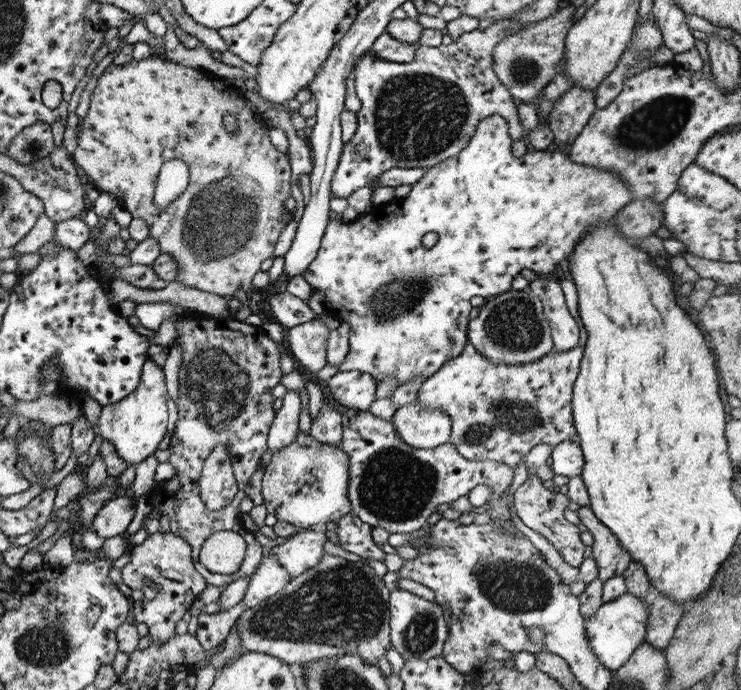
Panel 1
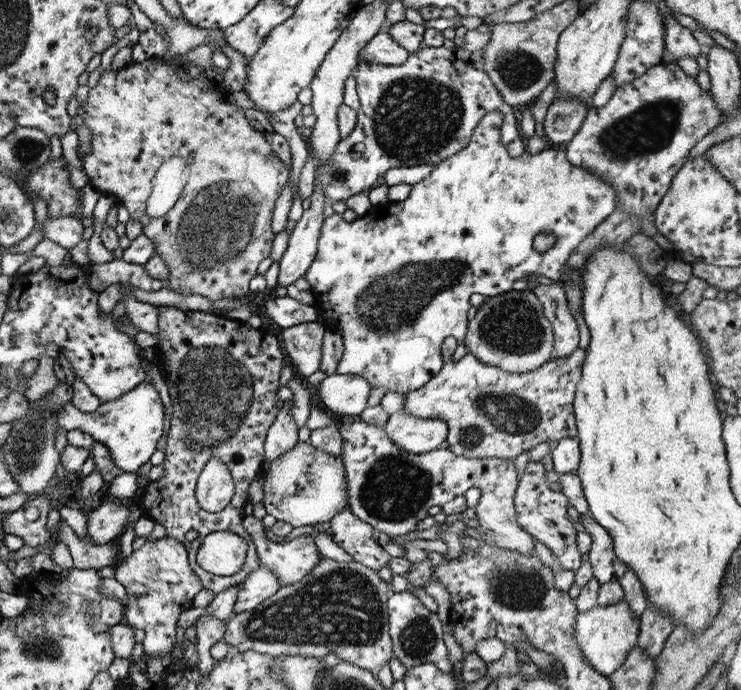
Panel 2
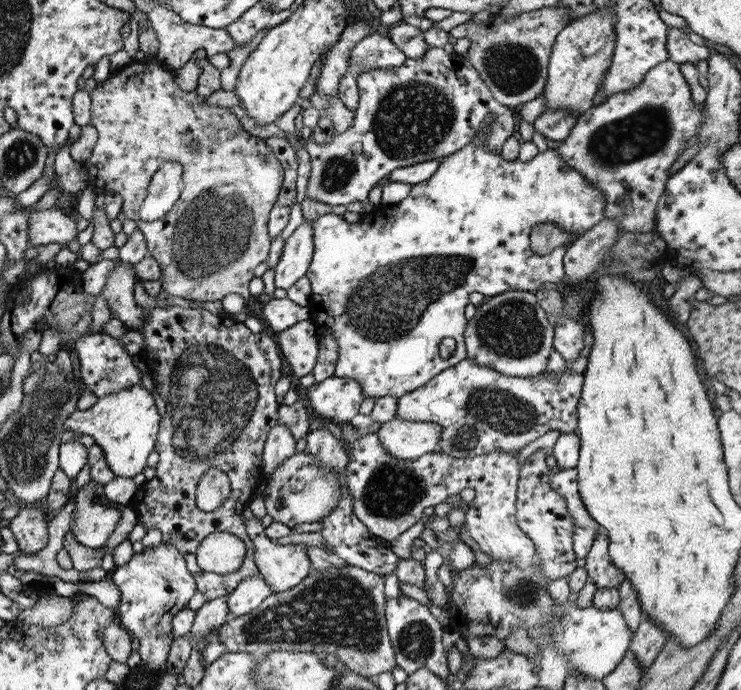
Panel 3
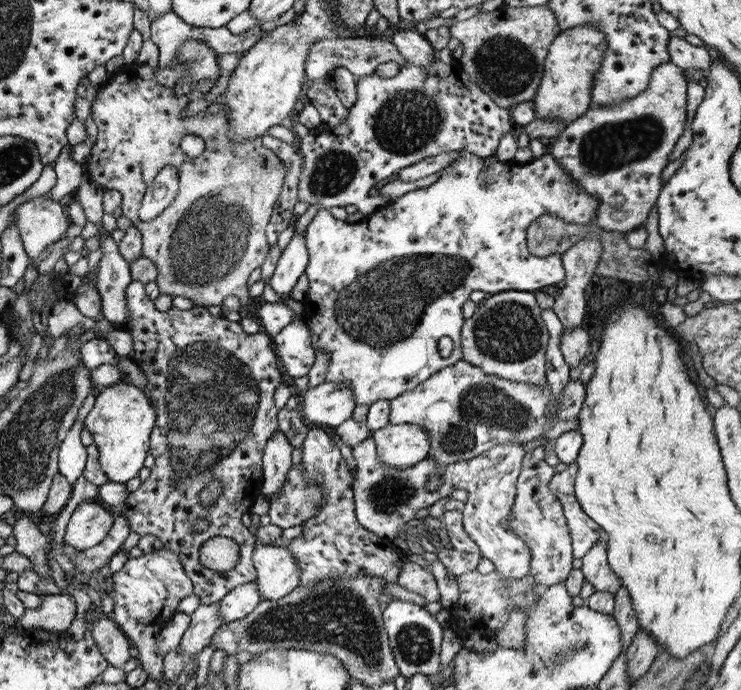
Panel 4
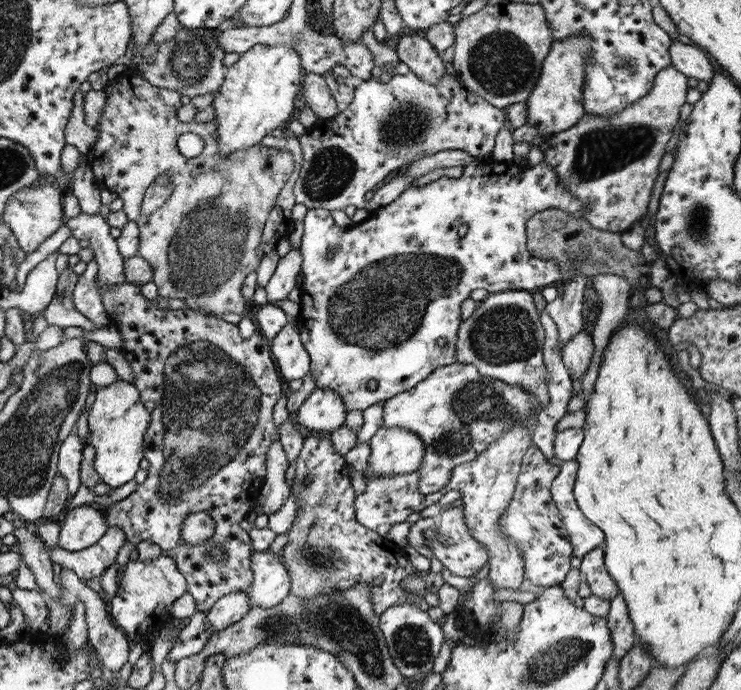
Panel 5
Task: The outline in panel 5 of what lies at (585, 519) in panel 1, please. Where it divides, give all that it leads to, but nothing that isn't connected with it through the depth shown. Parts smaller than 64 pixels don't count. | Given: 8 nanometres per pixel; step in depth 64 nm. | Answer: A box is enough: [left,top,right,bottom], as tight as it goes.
[578,547,618,601]

